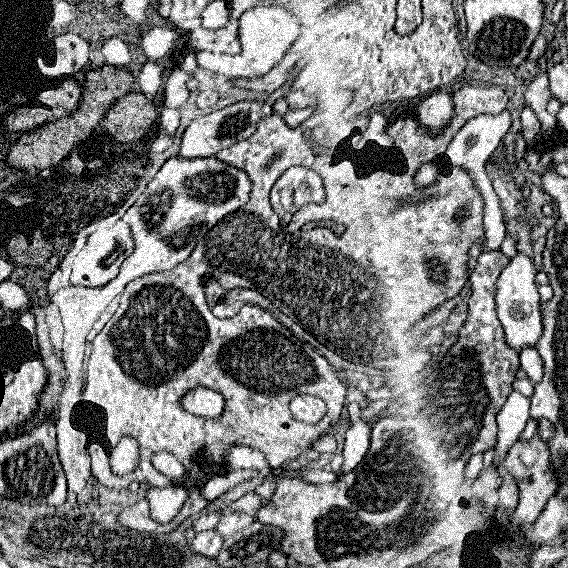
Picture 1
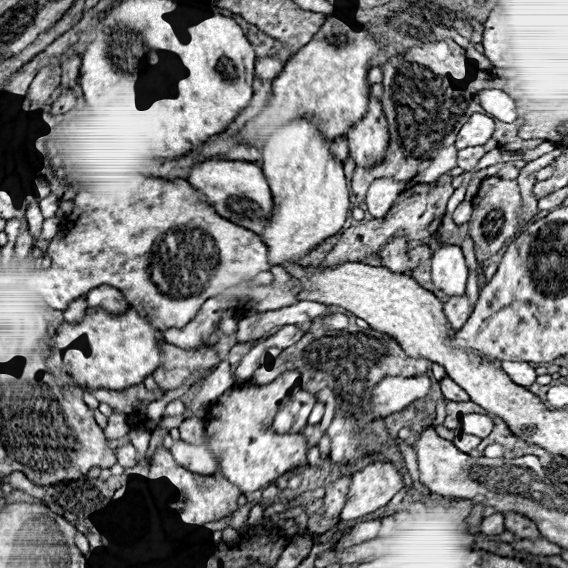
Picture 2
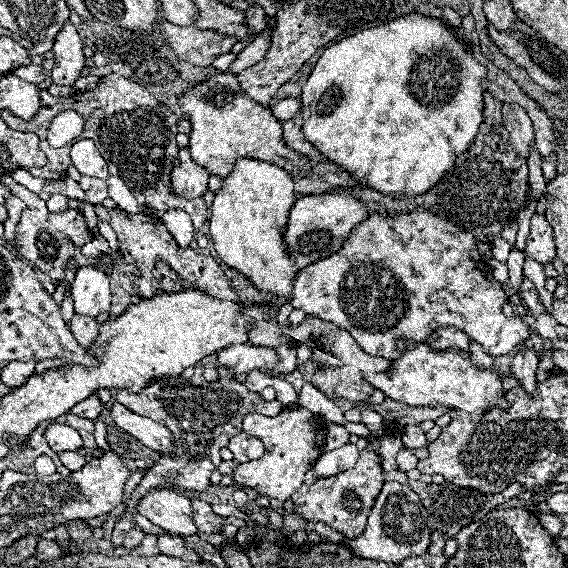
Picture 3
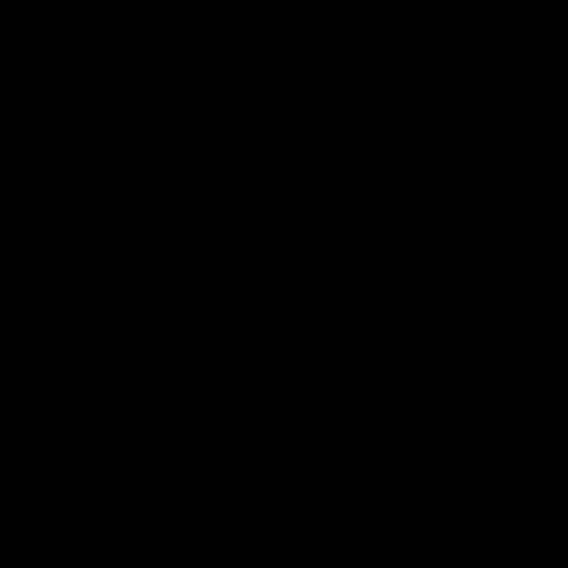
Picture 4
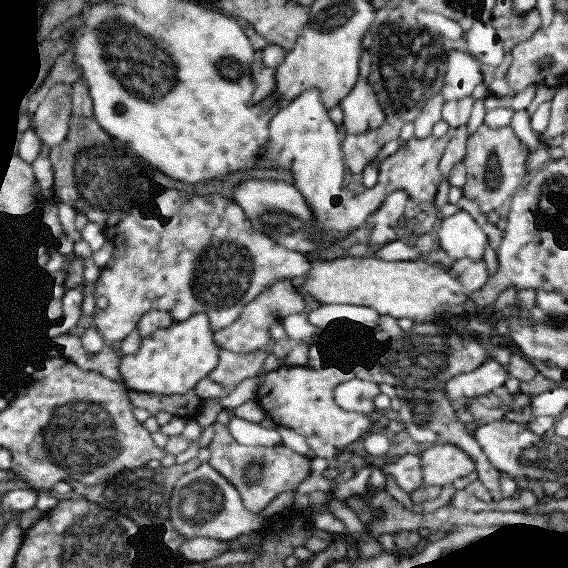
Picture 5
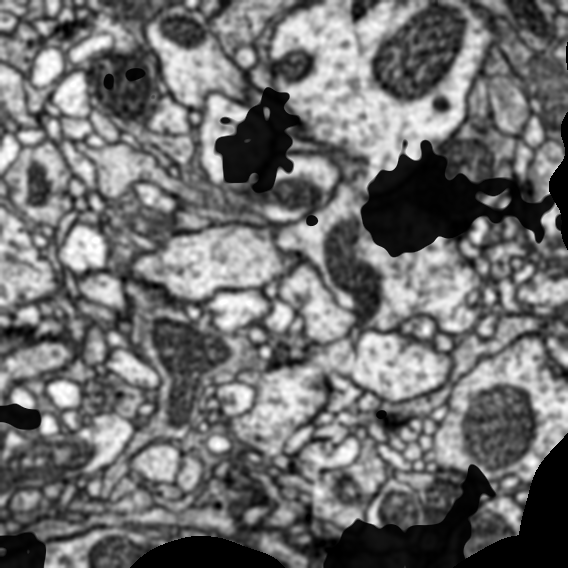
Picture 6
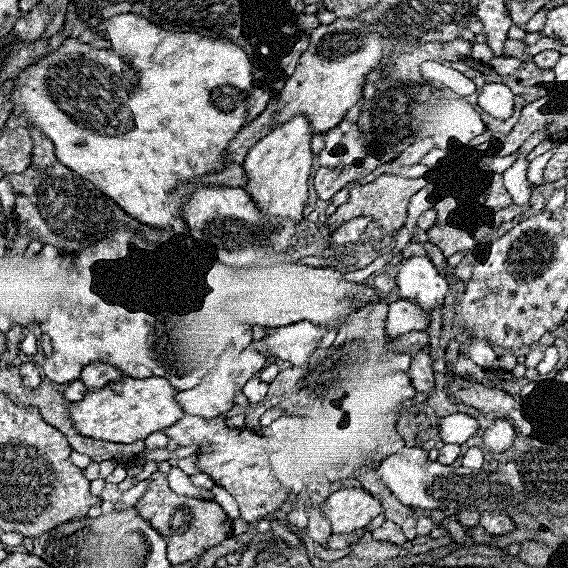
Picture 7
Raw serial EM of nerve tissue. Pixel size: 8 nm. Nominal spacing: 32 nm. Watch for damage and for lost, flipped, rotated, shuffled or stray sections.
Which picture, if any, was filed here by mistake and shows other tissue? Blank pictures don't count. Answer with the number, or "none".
1

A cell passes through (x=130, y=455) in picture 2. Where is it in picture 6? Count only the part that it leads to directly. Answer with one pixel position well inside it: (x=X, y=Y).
(x=412, y=452)

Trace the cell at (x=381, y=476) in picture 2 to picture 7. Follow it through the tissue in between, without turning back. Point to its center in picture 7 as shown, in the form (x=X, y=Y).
(x=345, y=511)

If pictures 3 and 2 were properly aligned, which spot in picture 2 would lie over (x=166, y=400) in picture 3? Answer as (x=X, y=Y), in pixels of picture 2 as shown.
(x=383, y=351)

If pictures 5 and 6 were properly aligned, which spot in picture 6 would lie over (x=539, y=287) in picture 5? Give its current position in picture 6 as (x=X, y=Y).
(x=32, y=303)

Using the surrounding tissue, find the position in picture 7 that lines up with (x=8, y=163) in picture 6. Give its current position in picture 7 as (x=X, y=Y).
(x=511, y=188)

